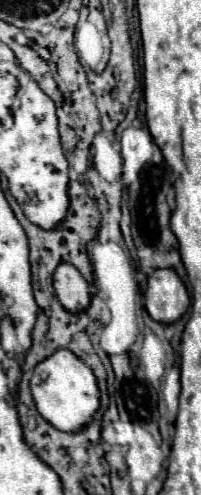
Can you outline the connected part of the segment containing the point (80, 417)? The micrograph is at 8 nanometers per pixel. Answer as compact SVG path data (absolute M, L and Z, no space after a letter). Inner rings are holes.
M66 349L56 351L46 361L36 365L34 377L30 381L30 389L40 415L50 425L54 425L64 433L82 431L92 421L94 413L100 407L98 385L92 369L84 361L80 361L72 351L66 351Z

